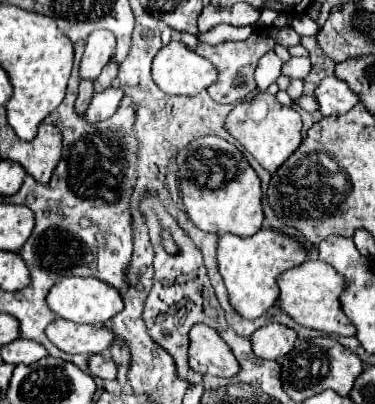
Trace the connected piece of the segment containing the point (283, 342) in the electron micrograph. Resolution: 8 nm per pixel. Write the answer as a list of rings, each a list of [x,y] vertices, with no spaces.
[[[264,325],[260,327],[252,337],[252,351],[260,357],[260,359],[272,359],[278,361],[282,359],[288,351],[292,351],[294,341],[296,341],[296,333],[284,325]]]

